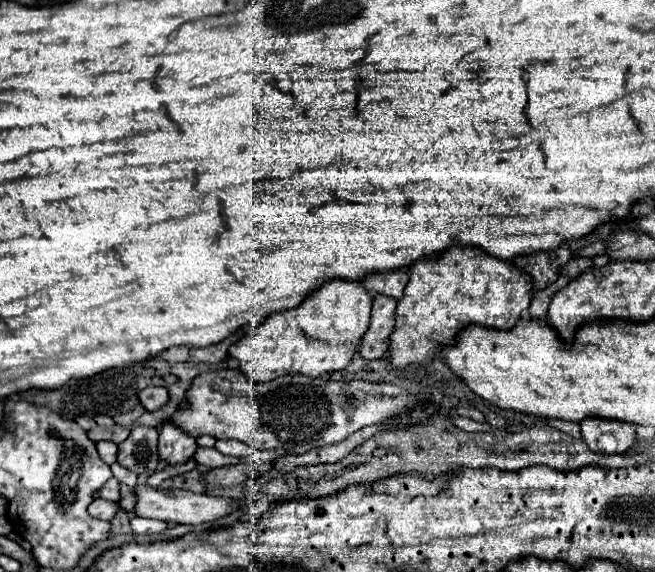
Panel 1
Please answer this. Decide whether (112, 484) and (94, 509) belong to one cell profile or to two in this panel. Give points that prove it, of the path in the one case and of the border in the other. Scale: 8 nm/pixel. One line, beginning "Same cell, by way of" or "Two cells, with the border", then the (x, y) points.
Two cells, with the border (95, 497), (111, 500), (118, 503)

